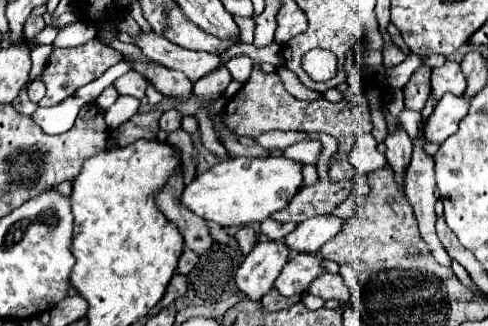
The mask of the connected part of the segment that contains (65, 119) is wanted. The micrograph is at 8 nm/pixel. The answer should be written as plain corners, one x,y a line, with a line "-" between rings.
119,62
119,64
111,66
101,78
89,82
87,86
81,86
75,94
71,94
69,98
65,98
57,106
53,106
53,108
37,108
31,114
31,120
35,124
39,124
43,128
43,132
47,132
47,134
67,132
75,124
75,118
77,118
79,110
85,104
95,102
95,98
103,92
103,88
113,84
113,80
117,80
117,76
123,76
125,72
129,72
127,62

